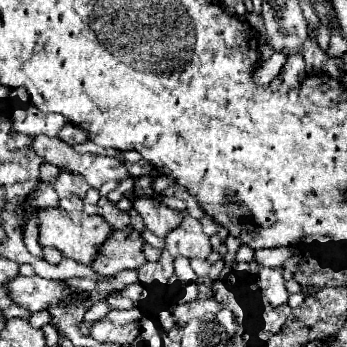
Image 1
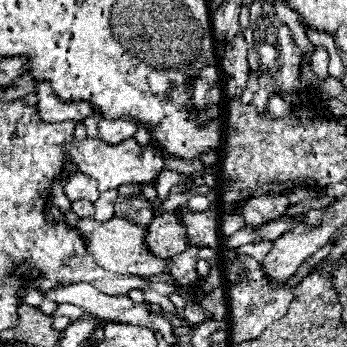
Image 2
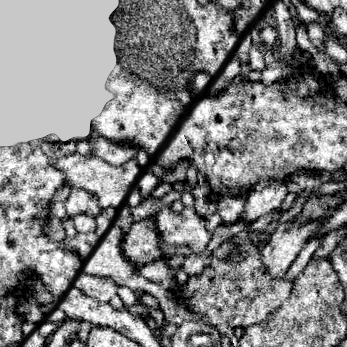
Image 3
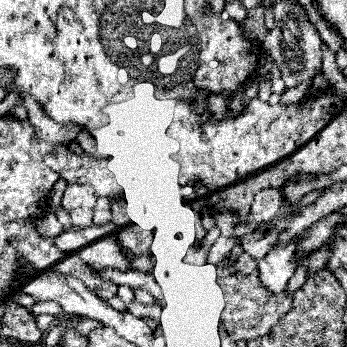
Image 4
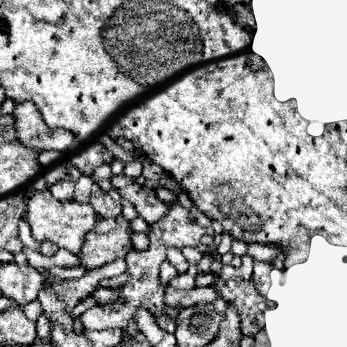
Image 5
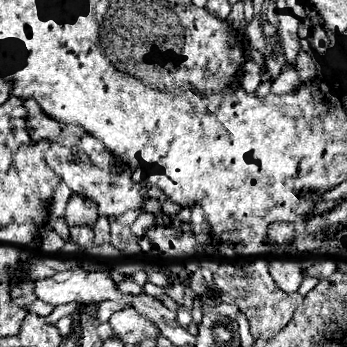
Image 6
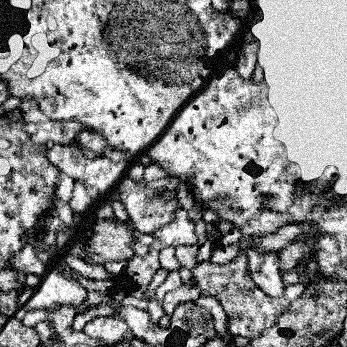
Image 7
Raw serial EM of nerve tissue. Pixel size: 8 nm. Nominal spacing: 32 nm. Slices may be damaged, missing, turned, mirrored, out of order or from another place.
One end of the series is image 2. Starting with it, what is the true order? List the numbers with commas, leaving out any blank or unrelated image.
2, 3, 4, 6, 7, 1, 5

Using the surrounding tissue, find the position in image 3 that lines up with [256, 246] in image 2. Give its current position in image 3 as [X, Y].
[259, 230]

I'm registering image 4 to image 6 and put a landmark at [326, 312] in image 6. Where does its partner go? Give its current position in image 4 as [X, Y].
[314, 319]

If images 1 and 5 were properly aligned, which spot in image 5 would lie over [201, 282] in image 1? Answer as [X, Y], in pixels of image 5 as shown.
[193, 271]

